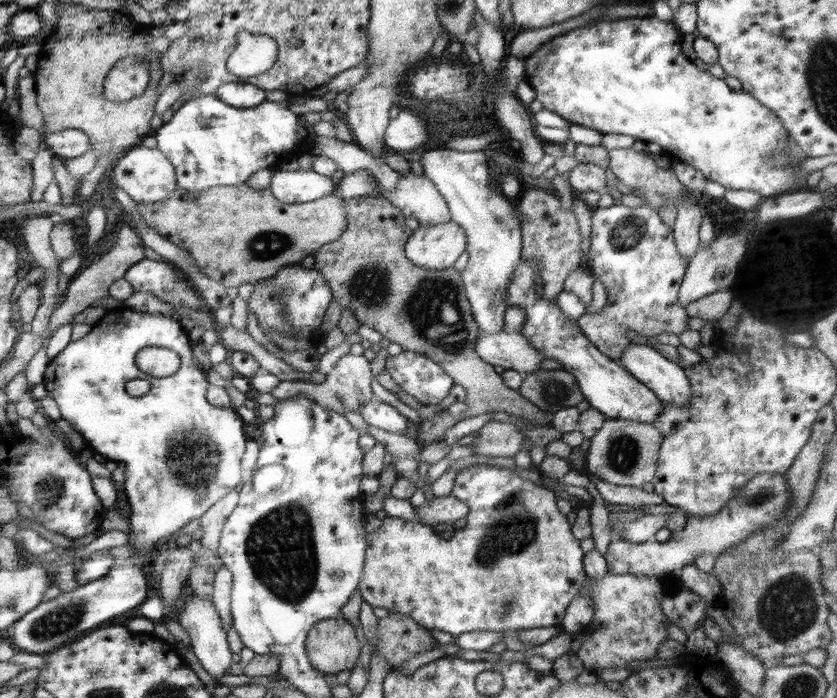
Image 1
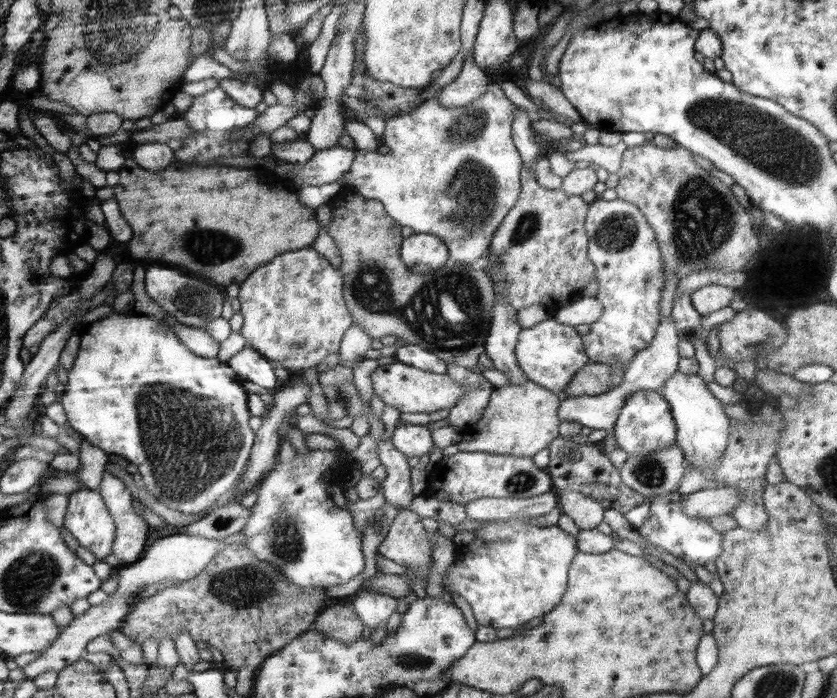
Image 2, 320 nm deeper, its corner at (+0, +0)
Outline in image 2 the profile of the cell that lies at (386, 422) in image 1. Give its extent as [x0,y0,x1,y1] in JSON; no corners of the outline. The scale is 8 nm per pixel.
[391,424,436,458]

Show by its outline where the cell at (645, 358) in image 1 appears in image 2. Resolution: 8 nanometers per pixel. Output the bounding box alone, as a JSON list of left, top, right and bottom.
[660,372,730,472]

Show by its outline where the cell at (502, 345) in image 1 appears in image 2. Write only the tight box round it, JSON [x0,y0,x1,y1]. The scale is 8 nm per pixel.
[515,316,590,398]

